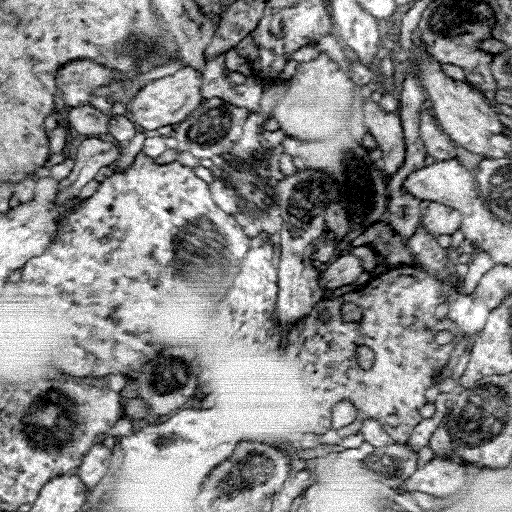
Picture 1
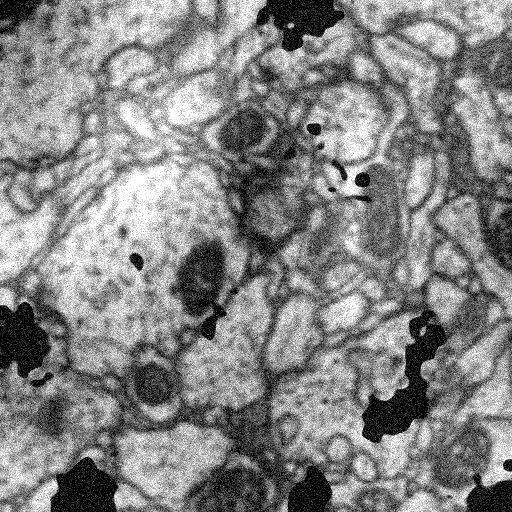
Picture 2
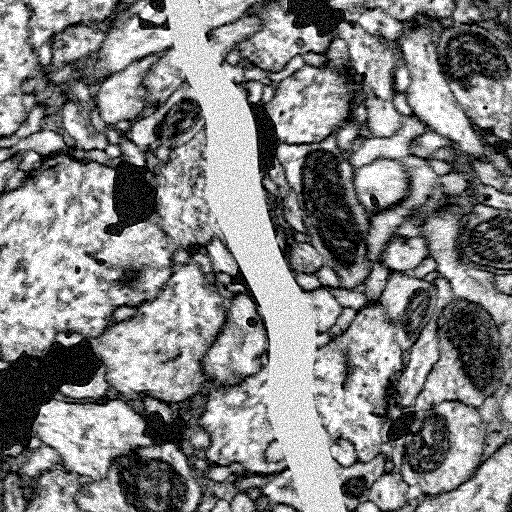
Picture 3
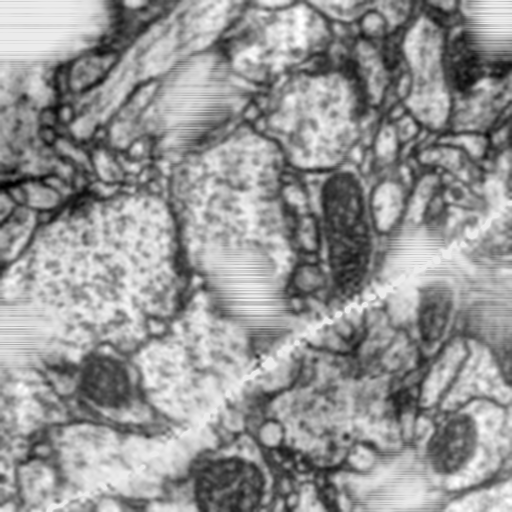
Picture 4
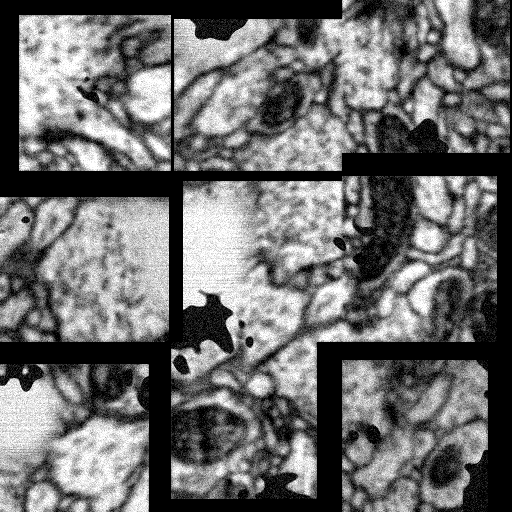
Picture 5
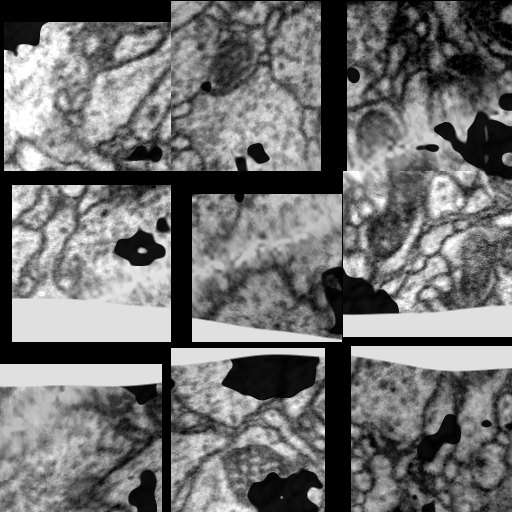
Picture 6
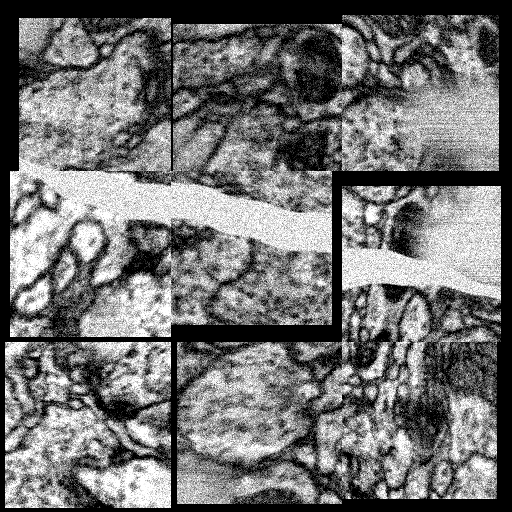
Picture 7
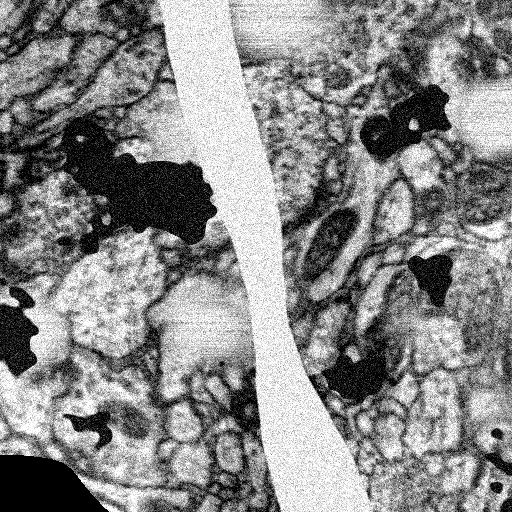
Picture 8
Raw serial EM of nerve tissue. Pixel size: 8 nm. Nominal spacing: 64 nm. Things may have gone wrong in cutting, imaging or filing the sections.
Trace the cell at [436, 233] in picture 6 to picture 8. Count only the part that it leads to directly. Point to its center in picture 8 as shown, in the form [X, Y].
[369, 265]

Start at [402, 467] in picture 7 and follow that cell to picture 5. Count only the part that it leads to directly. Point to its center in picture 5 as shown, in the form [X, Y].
[360, 447]

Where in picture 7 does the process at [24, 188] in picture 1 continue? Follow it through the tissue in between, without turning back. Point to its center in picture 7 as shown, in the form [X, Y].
[29, 303]

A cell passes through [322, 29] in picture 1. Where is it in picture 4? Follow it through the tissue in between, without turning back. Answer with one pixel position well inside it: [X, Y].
[268, 41]

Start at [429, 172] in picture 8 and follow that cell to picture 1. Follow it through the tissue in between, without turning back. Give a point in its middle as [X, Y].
[388, 129]

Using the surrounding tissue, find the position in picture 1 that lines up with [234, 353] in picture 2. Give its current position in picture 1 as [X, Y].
[247, 322]

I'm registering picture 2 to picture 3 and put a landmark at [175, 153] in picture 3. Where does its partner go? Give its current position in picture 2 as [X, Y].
[255, 156]

